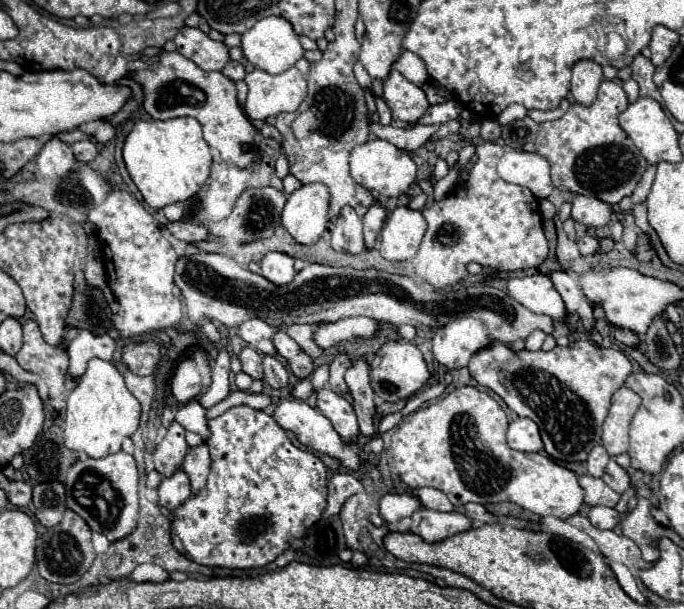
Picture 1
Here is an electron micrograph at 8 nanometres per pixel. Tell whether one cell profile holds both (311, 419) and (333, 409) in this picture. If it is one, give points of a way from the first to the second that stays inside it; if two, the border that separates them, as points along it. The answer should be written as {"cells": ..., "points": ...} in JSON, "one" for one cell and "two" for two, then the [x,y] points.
{"cells":"two","points":[[316,407],[323,416],[329,419],[335,432],[344,441],[353,441]]}

